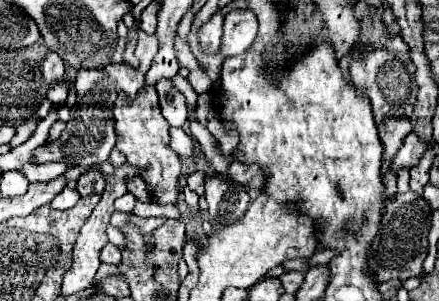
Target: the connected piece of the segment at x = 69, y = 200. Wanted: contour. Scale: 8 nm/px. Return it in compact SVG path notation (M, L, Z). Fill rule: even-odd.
M64 188L52 202L50 202L50 206L54 206L54 208L58 208L58 210L68 210L68 208L72 208L76 202L80 200L80 194L76 192L76 190L70 190L70 188Z

